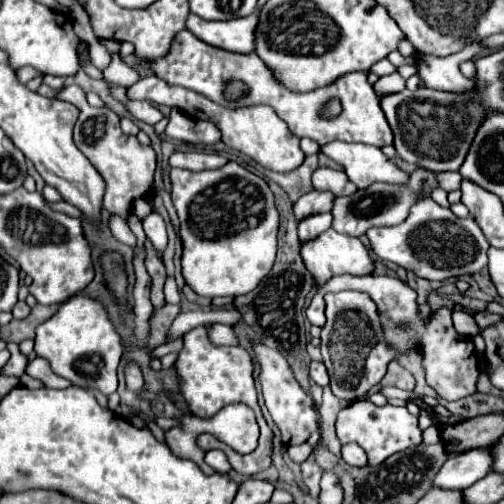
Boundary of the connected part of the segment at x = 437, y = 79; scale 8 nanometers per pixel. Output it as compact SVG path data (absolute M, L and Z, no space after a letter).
M468 44L464 50L458 54L438 58L438 56L426 56L420 54L420 64L418 64L418 76L426 82L428 88L442 90L442 92L454 92L454 94L470 94L478 90L478 84L474 80L468 80L462 76L458 62L472 60L476 54L482 54L486 48L478 44Z

